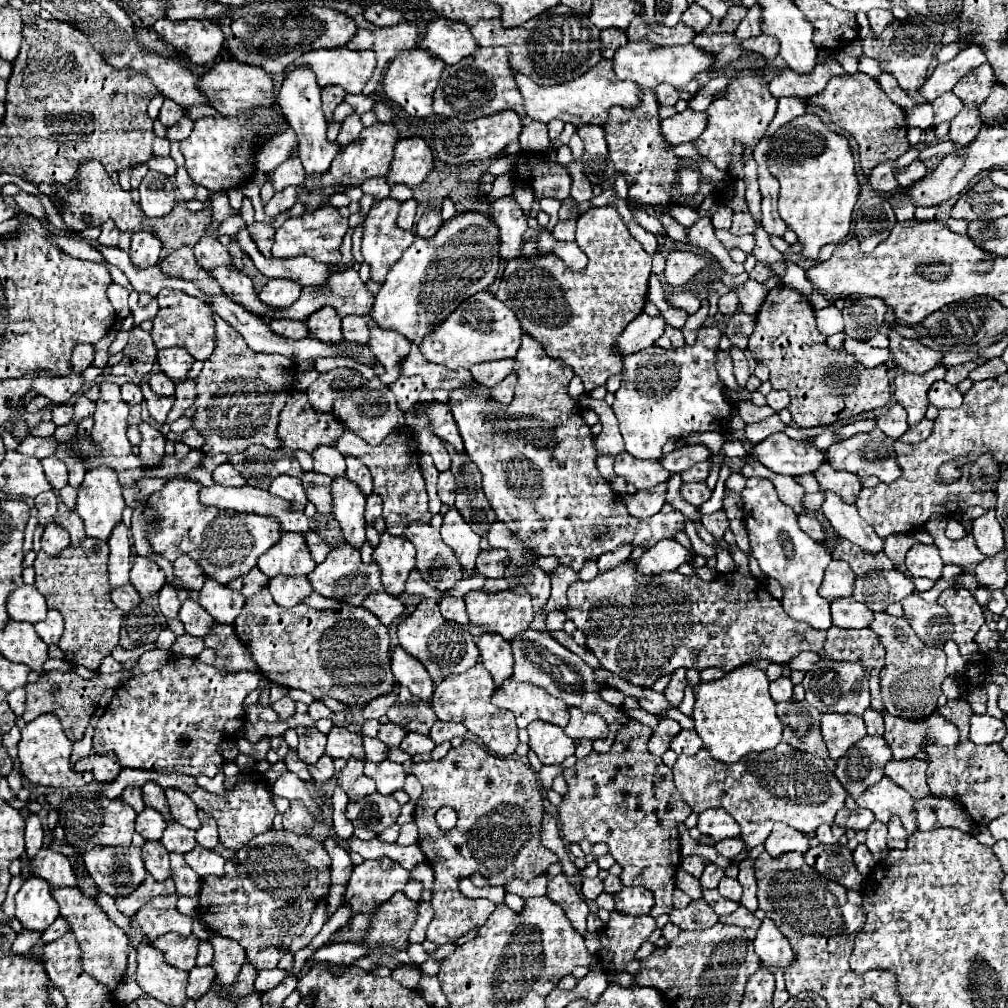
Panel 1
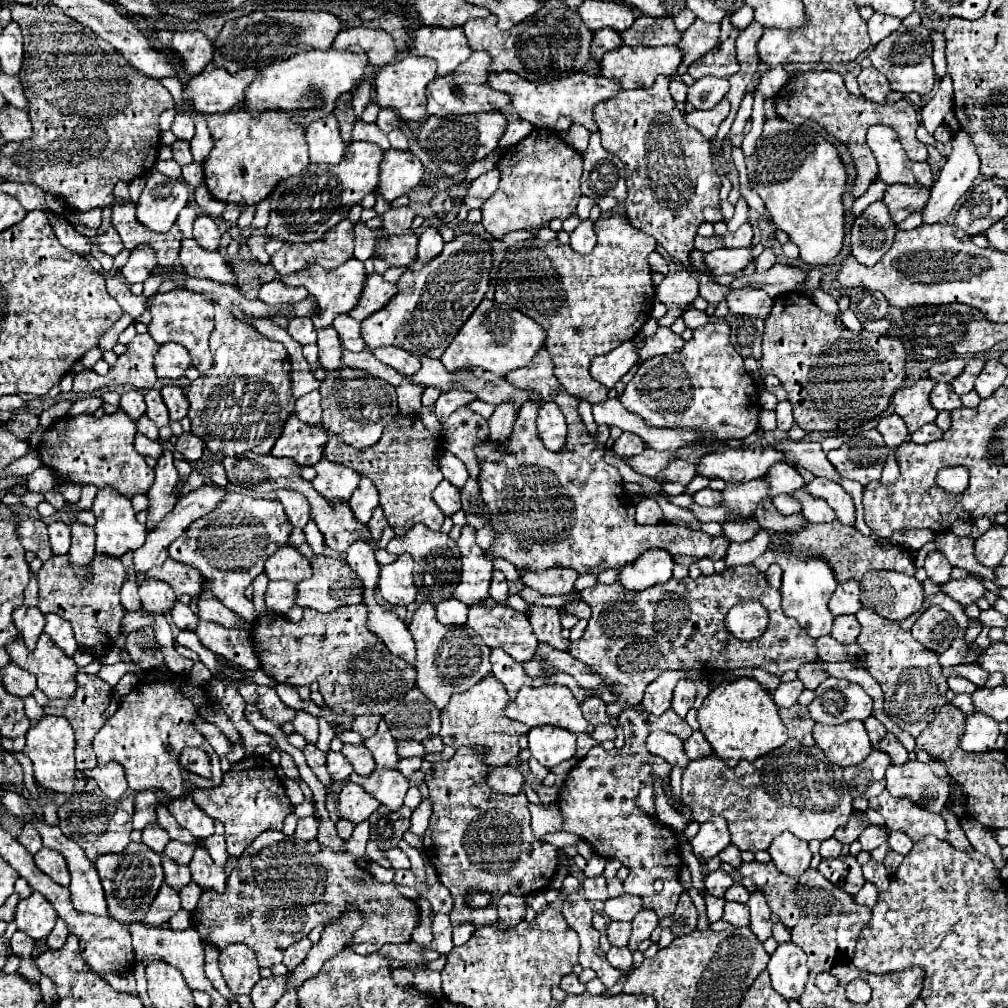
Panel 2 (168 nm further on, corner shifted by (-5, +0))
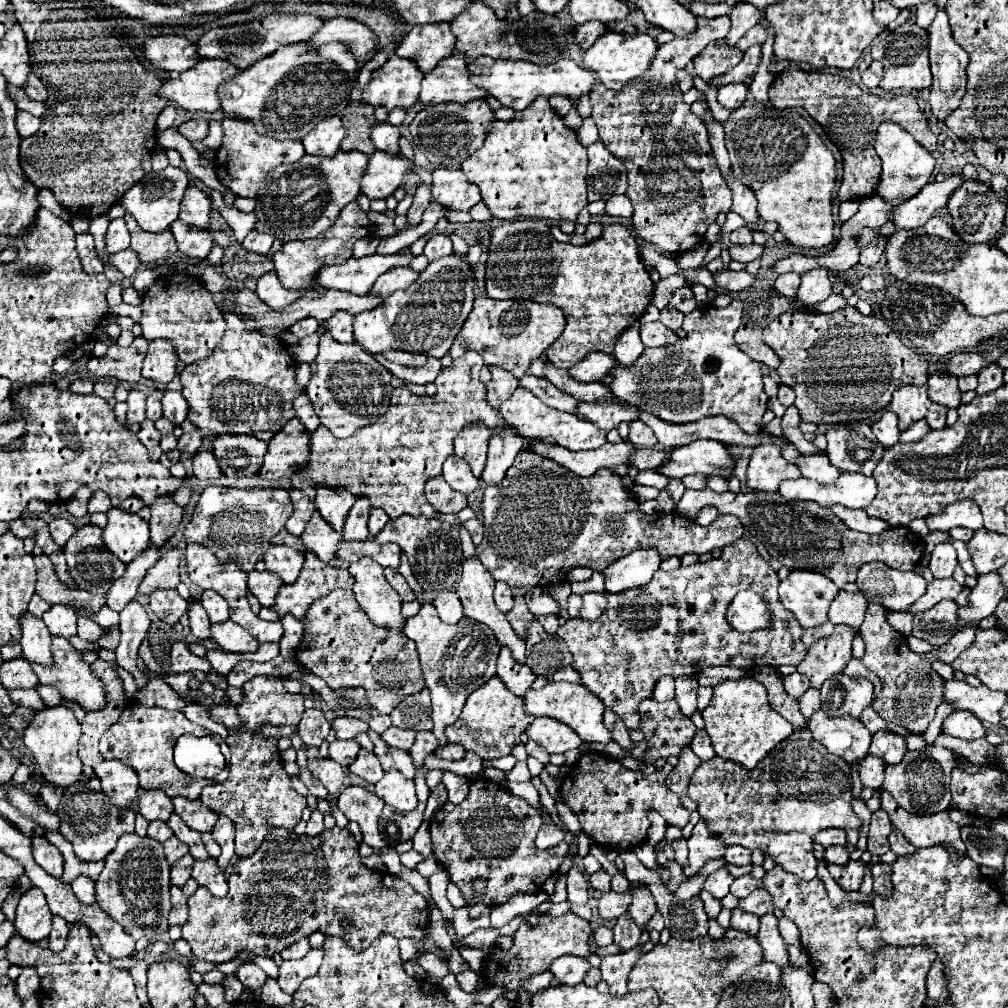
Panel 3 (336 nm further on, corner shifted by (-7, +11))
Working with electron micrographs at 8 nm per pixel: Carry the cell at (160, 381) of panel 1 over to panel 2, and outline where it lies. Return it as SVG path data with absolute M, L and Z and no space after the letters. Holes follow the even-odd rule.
M166 385L162 387L162 399L168 407L168 413L170 413L170 419L172 421L180 421L182 417L186 417L188 413L188 399L184 395L184 391L176 385Z

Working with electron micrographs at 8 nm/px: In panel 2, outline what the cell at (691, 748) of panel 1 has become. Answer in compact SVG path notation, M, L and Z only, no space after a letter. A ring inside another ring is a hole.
M694 731L686 741L684 741L684 751L690 759L700 759L706 755L712 755L710 743L704 739L702 731Z

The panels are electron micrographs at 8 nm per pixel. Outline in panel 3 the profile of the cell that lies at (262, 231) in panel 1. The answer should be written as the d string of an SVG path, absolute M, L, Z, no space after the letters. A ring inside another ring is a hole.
M250 232L246 236L246 240L242 242L242 248L248 250L248 252L256 252L256 254L268 254L270 252L270 246L272 246L274 238L268 236L268 234L262 234L262 232Z

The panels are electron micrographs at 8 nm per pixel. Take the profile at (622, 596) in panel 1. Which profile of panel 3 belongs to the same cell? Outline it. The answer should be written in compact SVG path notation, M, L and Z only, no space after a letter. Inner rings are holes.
M742 536L740 540L736 540L736 544L726 546L720 558L714 558L706 564L698 562L694 566L680 566L678 570L670 572L659 569L642 588L630 588L630 592L620 594L606 594L608 606L598 620L568 620L564 626L558 628L558 636L562 636L562 640L568 644L572 652L570 666L580 674L582 684L590 692L594 692L606 704L606 708L620 716L626 728L640 730L638 704L646 698L652 698L656 682L666 674L678 678L696 676L708 666L732 666L752 670L756 666L778 668L784 664L798 666L802 662L802 656L806 656L806 646L800 640L802 626L794 616L790 616L786 608L782 608L778 600L778 584L778 574L758 554L750 538ZM740 590L754 590L768 602L768 610L774 618L770 628L742 634L728 624L726 610Z

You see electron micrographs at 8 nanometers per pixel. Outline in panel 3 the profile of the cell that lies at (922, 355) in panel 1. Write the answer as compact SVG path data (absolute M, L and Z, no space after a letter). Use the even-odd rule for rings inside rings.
M964 352L964 354L956 354L950 358L948 372L952 376L970 376L970 374L978 374L982 368L986 368L986 364L990 362L982 354Z

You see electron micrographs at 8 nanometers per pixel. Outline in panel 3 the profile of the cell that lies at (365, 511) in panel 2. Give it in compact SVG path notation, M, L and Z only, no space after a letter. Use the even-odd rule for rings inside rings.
M356 498L348 518L342 536L346 540L366 540L370 536L368 532L368 514L370 514L370 502L364 498Z

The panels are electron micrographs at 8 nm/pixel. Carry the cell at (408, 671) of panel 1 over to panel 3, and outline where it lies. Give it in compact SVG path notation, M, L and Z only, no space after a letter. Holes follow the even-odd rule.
M364 556L356 564L350 564L348 572L354 578L354 598L370 616L370 620L374 620L374 624L378 626L402 632L402 602L394 588L386 582L382 566L374 564L374 560L368 560Z

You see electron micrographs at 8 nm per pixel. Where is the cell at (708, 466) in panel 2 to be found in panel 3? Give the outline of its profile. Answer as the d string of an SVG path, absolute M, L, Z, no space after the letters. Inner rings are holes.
M698 440L670 450L670 460L656 472L668 478L684 478L686 474L728 476L734 472L734 460L722 442Z

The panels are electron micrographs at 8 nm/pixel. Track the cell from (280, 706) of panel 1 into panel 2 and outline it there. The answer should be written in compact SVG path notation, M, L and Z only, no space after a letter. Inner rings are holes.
M298 709L296 719L292 719L292 725L294 725L296 733L304 735L306 741L316 743L316 739L318 739L318 719L316 717L312 717L310 713Z

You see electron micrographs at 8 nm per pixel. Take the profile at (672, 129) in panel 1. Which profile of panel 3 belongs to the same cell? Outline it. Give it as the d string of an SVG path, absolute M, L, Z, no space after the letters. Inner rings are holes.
M734 82L734 84L726 84L720 88L718 102L726 110L734 110L746 102L746 96L748 96L748 86L744 82Z

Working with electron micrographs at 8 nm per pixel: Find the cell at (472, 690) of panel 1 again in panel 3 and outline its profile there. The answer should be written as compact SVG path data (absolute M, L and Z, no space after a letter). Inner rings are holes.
M494 676L482 688L468 696L460 718L446 728L446 736L450 742L462 744L466 750L478 754L480 758L494 760L512 752L512 748L520 742L520 734L528 728L528 724L534 718L536 716L524 712L524 698L518 698L512 692L508 692L502 680Z

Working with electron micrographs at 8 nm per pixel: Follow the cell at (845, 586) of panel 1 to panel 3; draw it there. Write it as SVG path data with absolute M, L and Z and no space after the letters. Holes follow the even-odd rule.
M846 584L838 592L838 596L832 600L828 618L832 624L846 624L846 626L858 630L862 626L866 606L868 606L868 602L862 596L862 592L858 592L856 584Z

